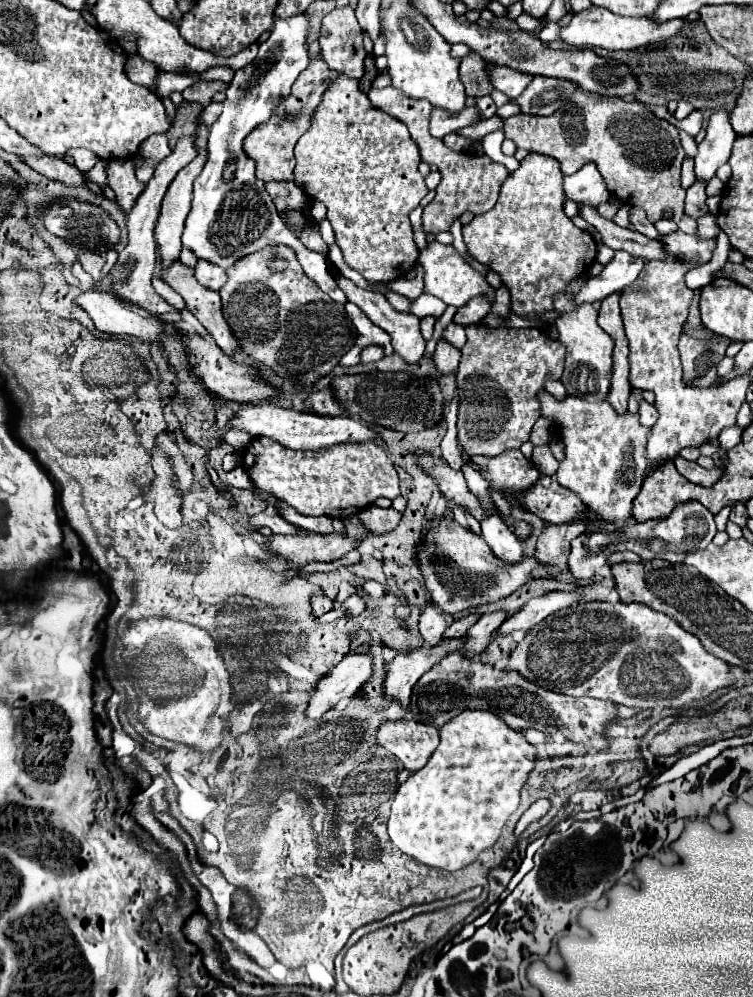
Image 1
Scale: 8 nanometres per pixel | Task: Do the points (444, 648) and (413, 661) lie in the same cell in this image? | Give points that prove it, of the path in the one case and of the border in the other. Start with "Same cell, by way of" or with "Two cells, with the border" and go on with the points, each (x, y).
Same cell, by way of (429, 662)

